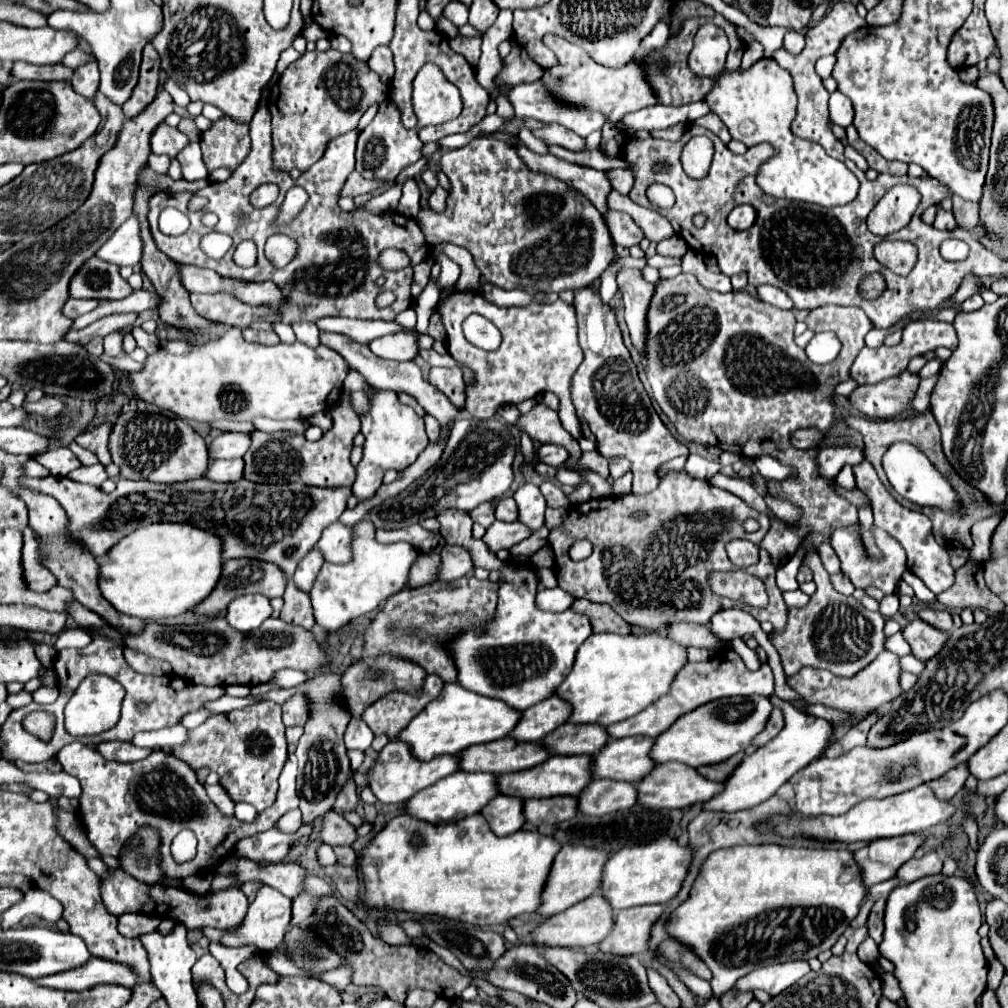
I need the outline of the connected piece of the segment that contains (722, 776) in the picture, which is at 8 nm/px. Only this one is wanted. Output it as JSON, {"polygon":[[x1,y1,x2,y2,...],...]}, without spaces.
{"polygon":[[736,754,736,756,732,756,732,758,724,760,724,762,710,764,710,766,700,766,700,768,696,768,696,770,698,770,698,774,702,774,702,776,708,778,708,780,724,782,724,780,730,776,730,772,738,766,738,762,740,762,742,758,744,758,744,754]]}

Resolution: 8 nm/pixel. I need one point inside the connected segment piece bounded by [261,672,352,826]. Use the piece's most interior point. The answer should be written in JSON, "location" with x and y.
{"location":[323,766]}

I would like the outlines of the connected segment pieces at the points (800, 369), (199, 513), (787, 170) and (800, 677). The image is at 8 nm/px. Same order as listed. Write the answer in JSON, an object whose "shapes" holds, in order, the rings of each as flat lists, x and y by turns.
{"shapes":[[[678,274,670,280,658,280,654,296,650,298,648,314,646,314,646,374,648,382,652,386,654,398,662,412,668,416,668,420,676,426,676,430,690,442,704,444,704,446,718,446,726,448,726,452,736,452,742,456,758,458,762,454,776,456,778,460,796,466,798,474,794,478,788,478,784,482,768,482,768,492,780,498,786,498,802,508,802,520,796,528,788,528,782,520,772,520,770,532,764,536,762,544,770,554,774,564,780,568,784,566,796,552,800,540,814,530,820,530,824,534,832,534,838,528,856,526,858,520,858,508,850,502,836,496,830,488,830,480,820,478,816,472,816,450,796,450,790,446,790,434,798,428,816,426,822,432,830,432,834,418,834,406,830,404,830,396,834,392,834,386,840,380,848,380,850,366,856,354,864,348,864,336,872,330,870,320,860,308,844,308,844,306,820,306,810,310,806,316,806,326,814,332,834,332,838,340,842,342,842,352,838,360,818,366,812,364,804,350,800,350,794,342,794,324,796,318,790,310,780,310,772,304,766,304,762,300,750,298,748,292,730,292,720,294,714,290,706,290,694,274]],[[20,476,20,484,28,490,56,498,68,516,68,536,78,544,84,544,92,556,104,556,122,536,152,522,192,524,224,538,224,560,256,558,272,562,288,576,288,582,292,580,292,572,296,572,296,564,316,546,322,530,340,518,346,510,346,500,352,496,350,488,314,488,300,482,254,484,248,480,218,484,204,476,176,484,120,478,112,494,62,476]],[[704,24,700,28,700,32,696,34,696,42,694,42,694,50,690,52,688,64,690,70,700,74,700,76,708,76,714,80,712,90,706,96,706,102,710,106,712,112,716,112,720,116,720,120,728,126,730,136,734,140,740,140,744,144,758,144,758,142,770,142,776,148,777,154,770,160,767,160,760,167,758,172,758,186,774,196,774,198,790,198,790,200,802,200,802,202,814,202,820,206,844,206,848,202,852,202,856,198,856,192,860,188,858,178,844,166,844,162,830,158,824,148,809,140,796,138,790,132,790,122,796,118,796,92,794,92,794,80,790,76,790,72,786,72,784,68,778,66,778,62,774,58,762,58,758,62,754,62,748,70,726,70,725,61,729,46,723,46,723,41,728,41,725,32,714,26,714,24]],[[882,652,872,664,868,664,864,670,860,670,856,676,850,676,850,678,834,676,830,672,816,670,816,668,802,668,796,676,786,678,786,682,794,692,798,692,802,696,802,700,806,704,822,704,828,708,842,710,850,716,850,722,834,724,834,732,832,732,832,742,834,742,836,730,840,726,852,726,852,724,860,722,862,718,868,716,868,712,874,712,882,704,888,704,890,700,894,700,902,692,902,688,898,684,898,676,900,676,898,656,892,652]]]}

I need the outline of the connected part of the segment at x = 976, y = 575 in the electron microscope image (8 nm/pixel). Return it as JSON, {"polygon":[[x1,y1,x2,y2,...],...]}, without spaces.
{"polygon":[[968,560,966,566,956,570,956,584,939,594,936,600,948,608,984,608,986,612,1002,612,1004,602,988,592,982,566]]}

